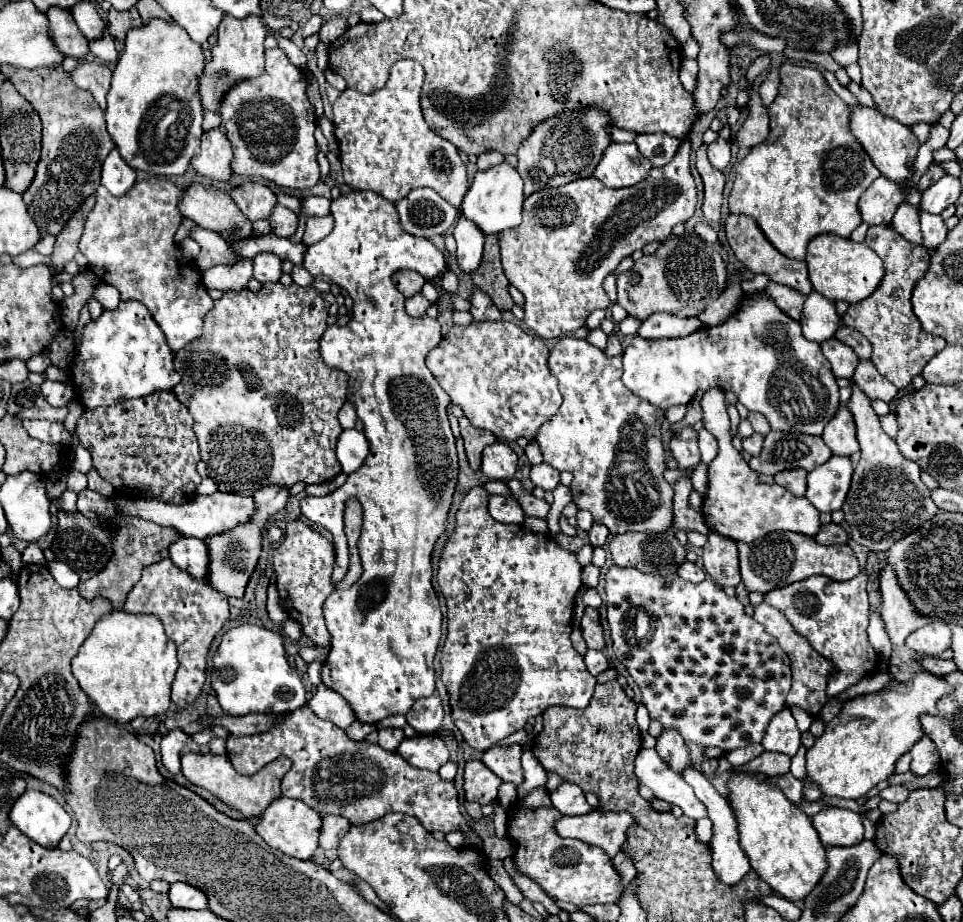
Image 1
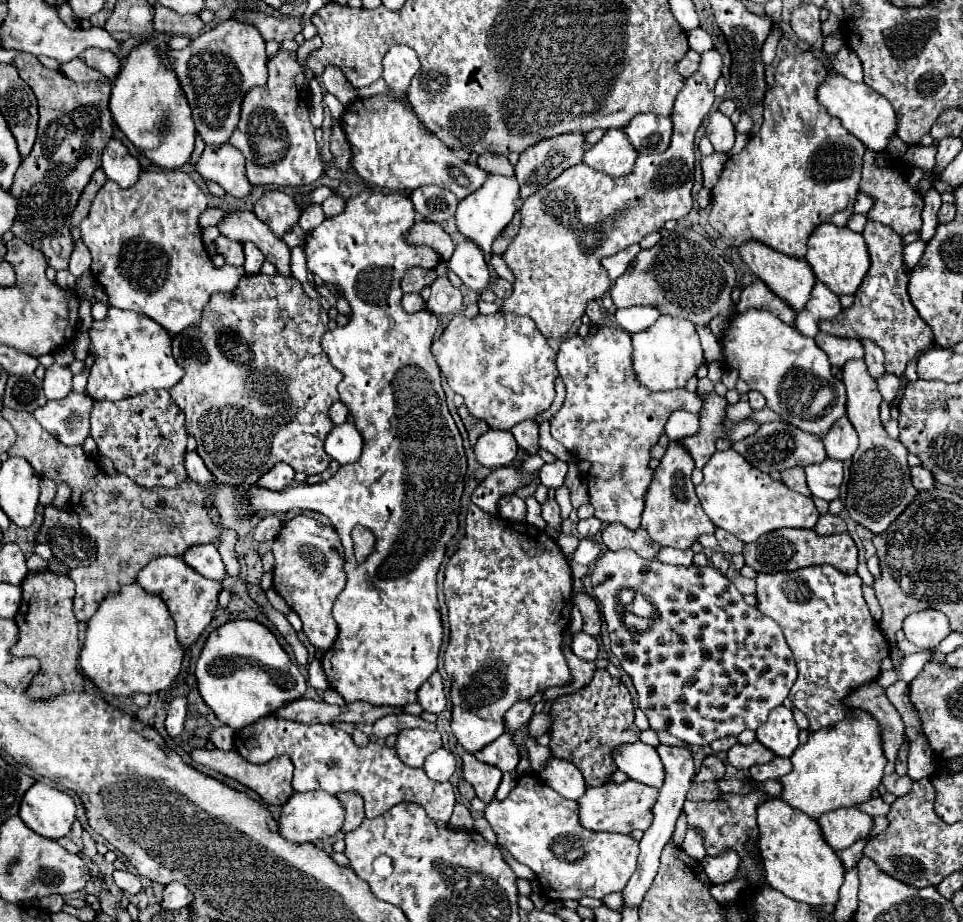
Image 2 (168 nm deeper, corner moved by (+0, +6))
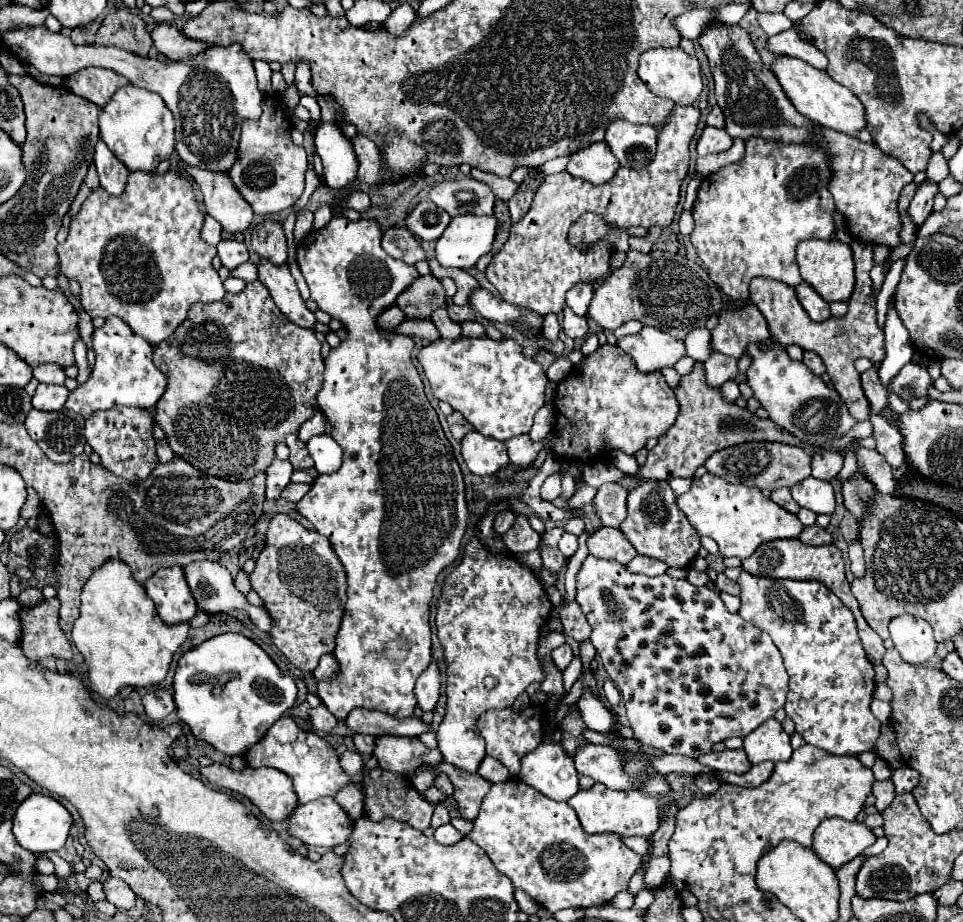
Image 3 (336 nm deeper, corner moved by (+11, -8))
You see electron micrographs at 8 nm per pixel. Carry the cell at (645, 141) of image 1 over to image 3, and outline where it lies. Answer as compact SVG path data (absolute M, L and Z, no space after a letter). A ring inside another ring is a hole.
M616 120L606 130L606 144L618 158L620 166L644 168L656 154L656 128L648 124L630 124Z

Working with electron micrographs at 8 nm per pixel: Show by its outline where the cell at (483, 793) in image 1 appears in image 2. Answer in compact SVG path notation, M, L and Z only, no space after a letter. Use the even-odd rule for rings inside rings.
M463 752L461 760L463 760L463 776L465 776L465 780L475 788L475 794L485 804L489 804L495 798L495 790L497 790L497 786L501 782L503 772L497 766L479 762L469 752Z

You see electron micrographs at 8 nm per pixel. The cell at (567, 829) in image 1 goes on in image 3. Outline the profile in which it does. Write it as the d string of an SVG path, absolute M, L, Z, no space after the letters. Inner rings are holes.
M594 784L594 788L590 790L578 790L578 794L574 794L572 800L568 800L568 806L576 810L582 830L586 834L614 832L620 838L628 838L628 836L650 838L658 830L660 800L662 800L660 796L646 796L640 790L616 792L616 790L608 790L604 784Z

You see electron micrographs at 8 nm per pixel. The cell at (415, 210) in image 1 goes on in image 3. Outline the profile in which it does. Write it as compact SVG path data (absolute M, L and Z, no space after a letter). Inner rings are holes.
M430 200L416 204L416 208L406 218L410 232L420 240L438 240L444 228L448 226L448 222L450 216Z

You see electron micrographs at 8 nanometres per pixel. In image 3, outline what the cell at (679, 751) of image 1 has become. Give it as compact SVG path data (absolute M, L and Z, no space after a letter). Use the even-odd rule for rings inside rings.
M648 840L648 852L642 856L642 862L640 862L640 868L634 872L630 884L628 884L628 892L632 896L636 896L640 890L644 890L644 874L646 874L646 868L648 868L648 862L652 858L652 840Z

